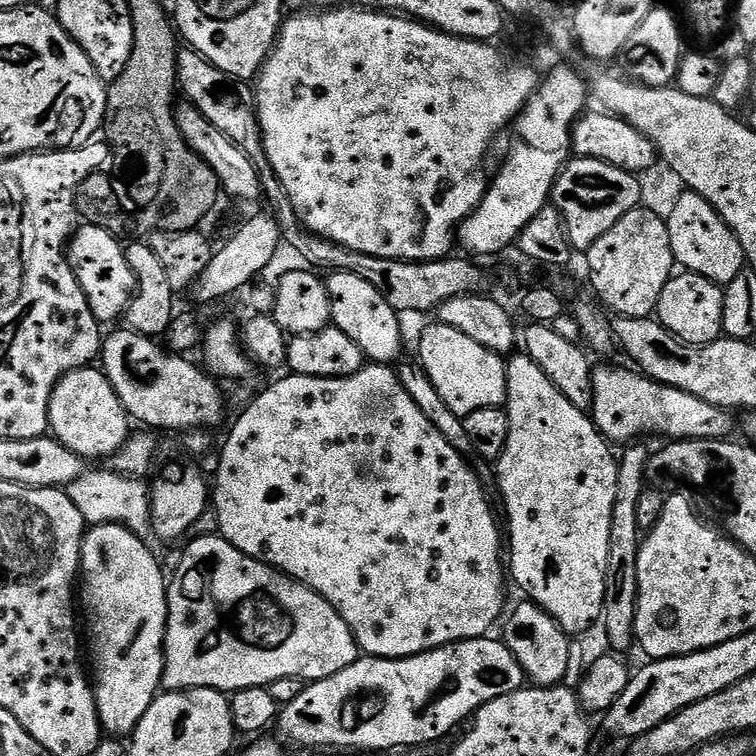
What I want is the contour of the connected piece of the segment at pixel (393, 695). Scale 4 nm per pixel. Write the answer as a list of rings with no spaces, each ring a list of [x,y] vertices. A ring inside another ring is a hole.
[[[479,636],[477,640],[459,640],[457,644],[447,644],[397,660],[365,655],[330,678],[305,683],[302,694],[279,709],[275,731],[280,731],[279,739],[285,745],[293,744],[296,748],[384,752],[387,748],[416,748],[419,744],[432,744],[475,716],[479,708],[486,706],[486,702],[494,702],[494,698],[502,698],[502,694],[514,694],[525,687],[526,677],[518,658],[514,658],[503,639],[492,639]]]

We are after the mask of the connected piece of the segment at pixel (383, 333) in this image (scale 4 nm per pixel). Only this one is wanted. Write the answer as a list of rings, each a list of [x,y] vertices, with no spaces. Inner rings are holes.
[[[333,272],[325,281],[328,293],[331,298],[331,314],[333,325],[349,335],[354,342],[357,342],[359,349],[364,352],[365,357],[373,363],[390,364],[400,357],[402,348],[402,328],[400,326],[400,316],[396,313],[389,303],[378,294],[370,282],[363,281],[358,275],[346,274],[345,272]]]

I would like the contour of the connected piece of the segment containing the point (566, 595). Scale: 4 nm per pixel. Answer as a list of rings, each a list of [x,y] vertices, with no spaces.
[[[526,354],[513,355],[507,361],[508,366],[508,402],[506,411],[510,422],[510,438],[506,438],[506,450],[501,454],[500,459],[495,461],[494,476],[500,479],[500,496],[504,499],[504,508],[508,511],[508,528],[506,524],[506,536],[512,539],[512,564],[510,560],[510,576],[516,579],[516,584],[522,591],[528,592],[527,599],[537,604],[546,614],[550,614],[558,622],[563,632],[575,634],[584,632],[592,623],[601,619],[604,611],[604,595],[606,594],[606,558],[610,554],[610,522],[614,510],[614,498],[618,494],[618,456],[610,447],[609,441],[596,428],[591,415],[585,409],[574,406],[567,398],[562,398],[542,374],[542,370]]]

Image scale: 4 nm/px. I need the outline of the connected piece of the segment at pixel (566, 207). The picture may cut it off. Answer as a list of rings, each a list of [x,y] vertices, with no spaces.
[[[583,158],[569,159],[554,182],[550,197],[551,207],[556,208],[562,218],[568,241],[580,254],[589,252],[594,242],[598,242],[598,238],[618,222],[618,218],[630,214],[639,203],[639,182],[633,173],[601,160]]]

